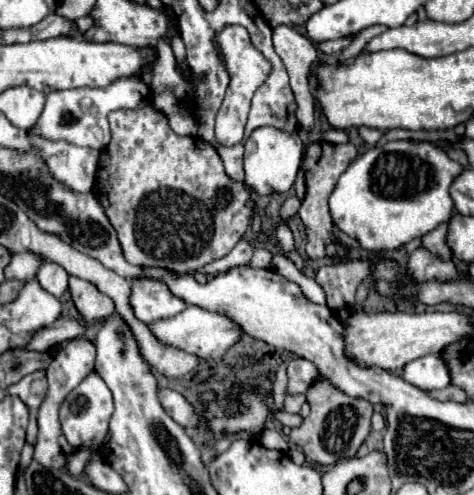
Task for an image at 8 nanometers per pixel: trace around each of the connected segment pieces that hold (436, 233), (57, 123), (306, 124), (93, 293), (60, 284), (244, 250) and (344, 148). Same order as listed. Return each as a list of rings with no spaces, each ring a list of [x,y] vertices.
[[[442,222],[438,228],[434,228],[432,232],[428,232],[428,234],[422,238],[422,246],[428,248],[430,252],[438,254],[438,256],[444,258],[444,260],[452,258],[448,246],[446,246],[446,232],[448,232],[448,222]]]
[[[120,78],[108,88],[76,88],[76,90],[58,90],[46,96],[46,106],[40,114],[40,120],[32,132],[42,134],[50,140],[66,140],[78,146],[90,146],[104,150],[110,140],[108,114],[112,110],[144,108],[150,104],[150,90],[140,78]]]
[[[276,26],[272,30],[274,50],[282,58],[288,74],[290,88],[296,98],[296,118],[302,128],[312,128],[314,124],[314,94],[310,86],[310,64],[318,58],[314,42],[290,26]]]
[[[70,276],[70,294],[86,322],[100,322],[114,312],[114,300],[104,296],[92,282]]]
[[[44,262],[36,278],[40,286],[56,298],[60,298],[68,290],[68,272],[64,272],[64,268],[60,268],[54,262]]]
[[[240,240],[236,244],[236,248],[228,256],[220,258],[220,260],[214,260],[212,264],[206,264],[204,268],[198,268],[196,272],[204,272],[204,274],[210,274],[210,276],[218,276],[220,272],[228,272],[228,270],[238,268],[238,266],[248,266],[250,260],[252,260],[252,254],[254,254],[252,244],[246,242],[246,240]]]
[[[310,142],[304,150],[302,158],[302,170],[306,174],[306,198],[302,200],[300,206],[300,218],[306,224],[306,234],[308,234],[308,244],[306,244],[306,256],[310,260],[320,260],[324,258],[324,246],[330,240],[336,240],[332,234],[332,218],[328,212],[328,196],[334,190],[336,180],[340,174],[348,168],[348,164],[356,158],[356,146],[354,144],[330,144],[330,142]]]

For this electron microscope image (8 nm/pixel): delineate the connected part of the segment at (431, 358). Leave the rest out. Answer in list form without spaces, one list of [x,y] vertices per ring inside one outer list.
[[[428,354],[408,362],[402,378],[420,390],[436,390],[450,384],[450,370],[440,354]]]

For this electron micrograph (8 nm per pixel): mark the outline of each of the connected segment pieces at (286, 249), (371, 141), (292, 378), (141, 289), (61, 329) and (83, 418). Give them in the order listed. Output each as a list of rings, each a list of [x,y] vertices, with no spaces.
[[[278,224],[276,228],[276,238],[278,238],[278,246],[282,248],[284,254],[290,254],[294,250],[294,240],[292,240],[292,232],[286,224]]]
[[[359,127],[358,132],[361,138],[370,146],[375,146],[375,144],[381,139],[383,134],[377,130],[367,127]]]
[[[294,358],[288,364],[288,392],[304,394],[310,388],[310,384],[316,380],[316,376],[318,376],[318,368],[312,362],[304,358]]]
[[[140,278],[132,280],[130,304],[134,316],[146,324],[176,316],[186,308],[184,300],[172,296],[172,292],[168,292],[168,286],[162,280],[140,280]]]
[[[58,318],[54,324],[40,330],[38,334],[34,334],[34,338],[30,340],[30,344],[26,348],[42,352],[42,350],[52,348],[58,342],[74,340],[76,336],[82,336],[84,332],[86,332],[86,328],[78,320],[74,320],[74,318]]]
[[[90,372],[62,402],[60,408],[60,422],[64,436],[74,448],[92,448],[98,450],[104,444],[106,432],[108,432],[108,420],[114,412],[114,402],[112,402],[112,392],[104,384],[104,380],[96,374]]]

